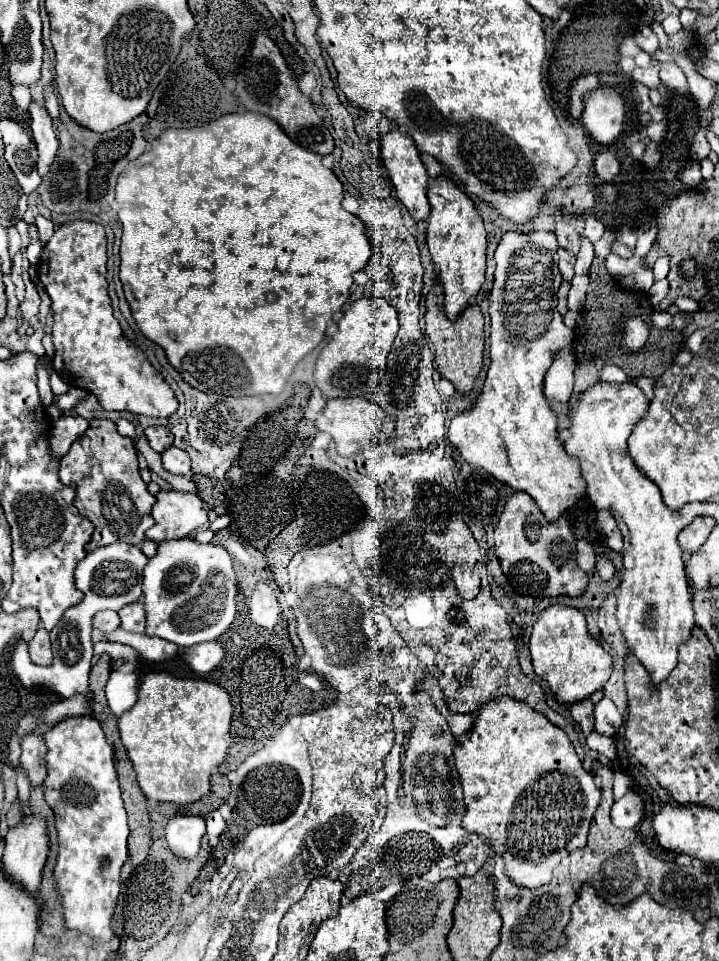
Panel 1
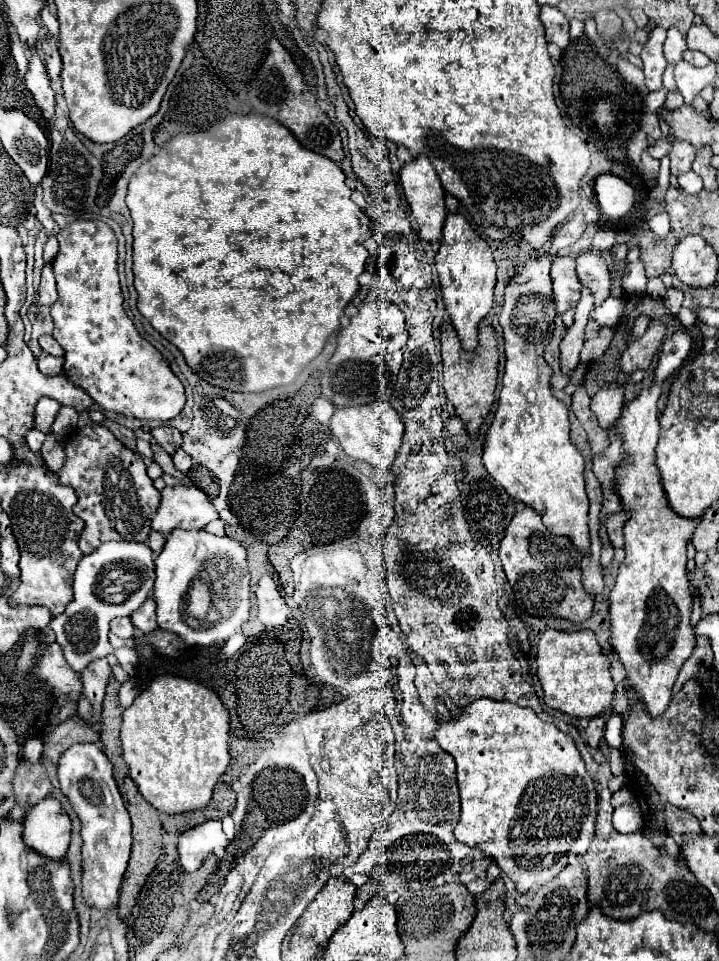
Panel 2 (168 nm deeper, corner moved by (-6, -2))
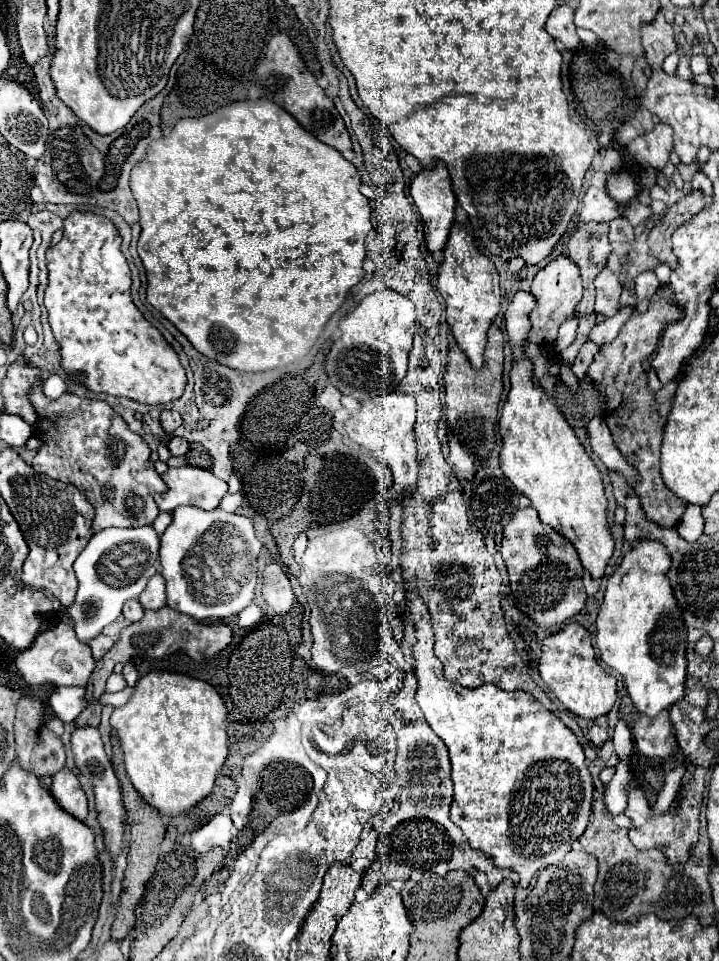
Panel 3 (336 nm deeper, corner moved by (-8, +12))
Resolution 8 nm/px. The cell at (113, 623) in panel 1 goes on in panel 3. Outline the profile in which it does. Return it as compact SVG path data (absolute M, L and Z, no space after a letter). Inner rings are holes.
M129 600L129 602L125 602L125 606L123 606L123 616L129 620L129 622L137 622L137 620L141 620L143 618L143 606L139 604L139 600Z

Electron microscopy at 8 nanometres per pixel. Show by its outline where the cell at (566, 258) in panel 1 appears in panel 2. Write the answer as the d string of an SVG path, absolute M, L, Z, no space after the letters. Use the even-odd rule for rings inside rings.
M569 256L555 258L553 266L551 266L551 278L553 278L557 314L563 314L569 308L577 306L581 282L579 282L577 272L575 272L575 260Z

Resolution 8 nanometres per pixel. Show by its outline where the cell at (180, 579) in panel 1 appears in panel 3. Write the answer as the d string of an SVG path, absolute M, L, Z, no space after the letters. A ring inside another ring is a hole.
M179 506L173 510L173 522L161 536L161 552L159 562L163 566L161 574L167 582L167 604L195 620L223 620L239 614L245 606L253 602L253 590L257 584L257 556L261 550L261 542L255 536L253 522L245 516L225 512L221 508L201 510L197 506ZM235 546L235 562L228 562L233 557Z

